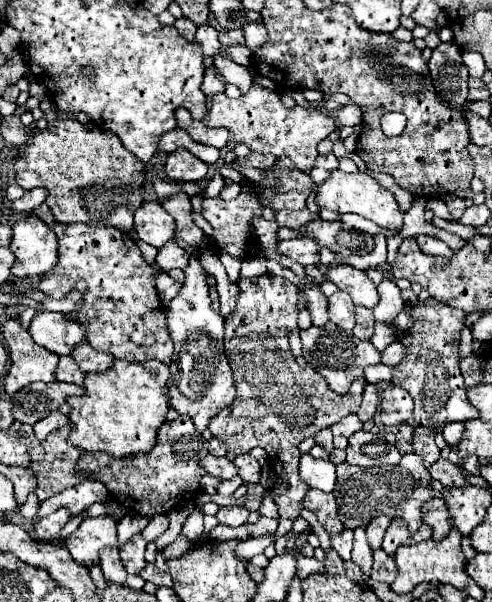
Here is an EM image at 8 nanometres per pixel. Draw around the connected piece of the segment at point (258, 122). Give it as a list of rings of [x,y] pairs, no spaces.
[[[253,85],[245,97],[229,99],[225,93],[211,97],[209,105],[209,127],[225,127],[235,143],[245,143],[255,153],[271,153],[277,159],[289,157],[299,171],[309,173],[317,159],[319,141],[327,139],[333,131],[333,119],[317,111],[305,111],[303,107],[287,109],[275,91]]]

